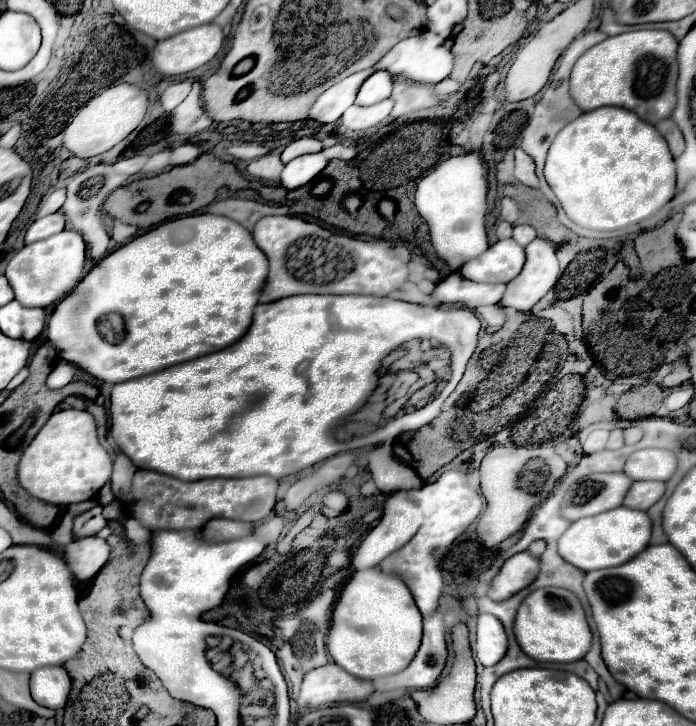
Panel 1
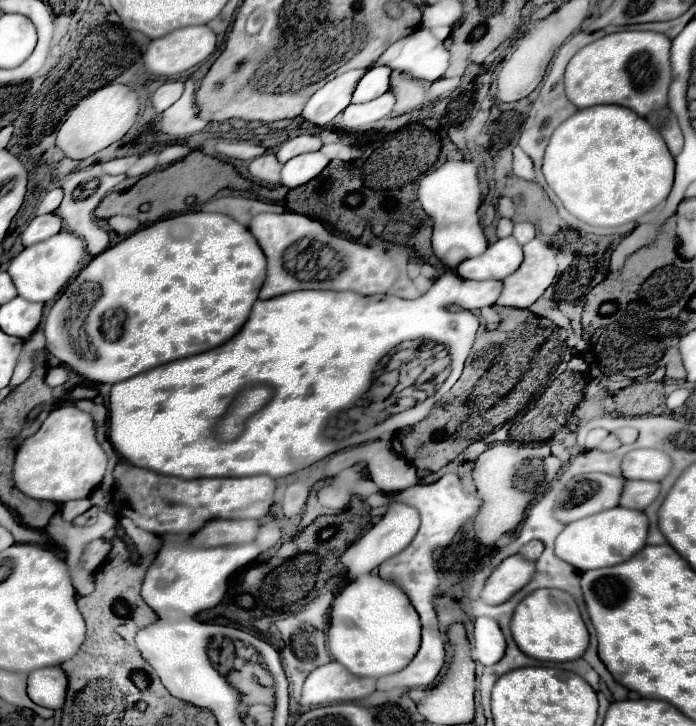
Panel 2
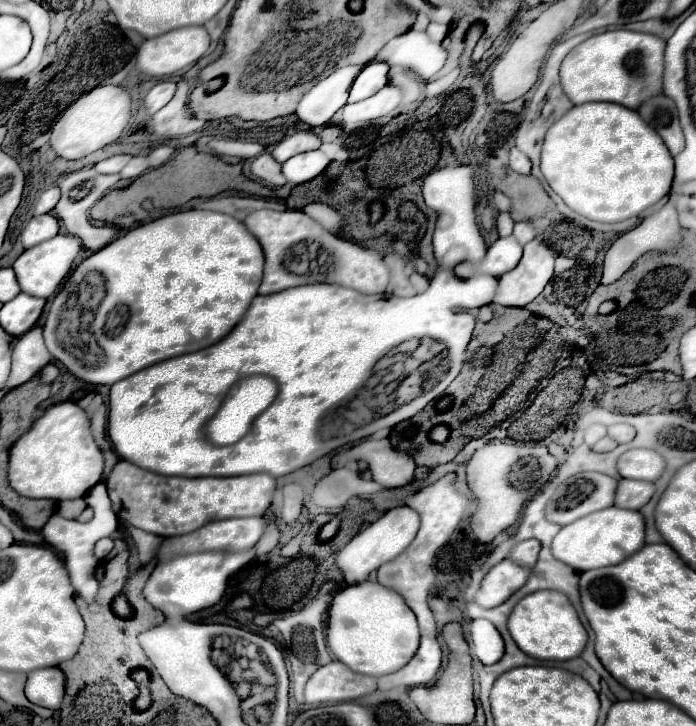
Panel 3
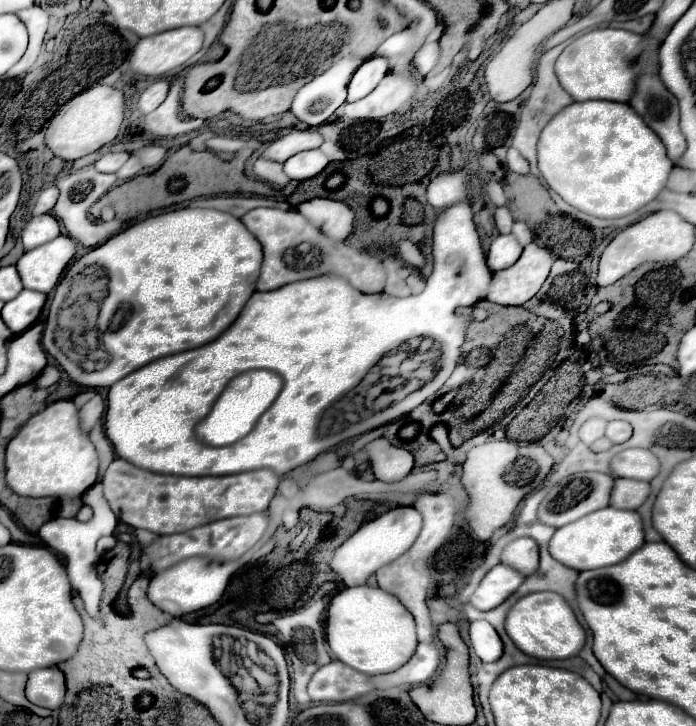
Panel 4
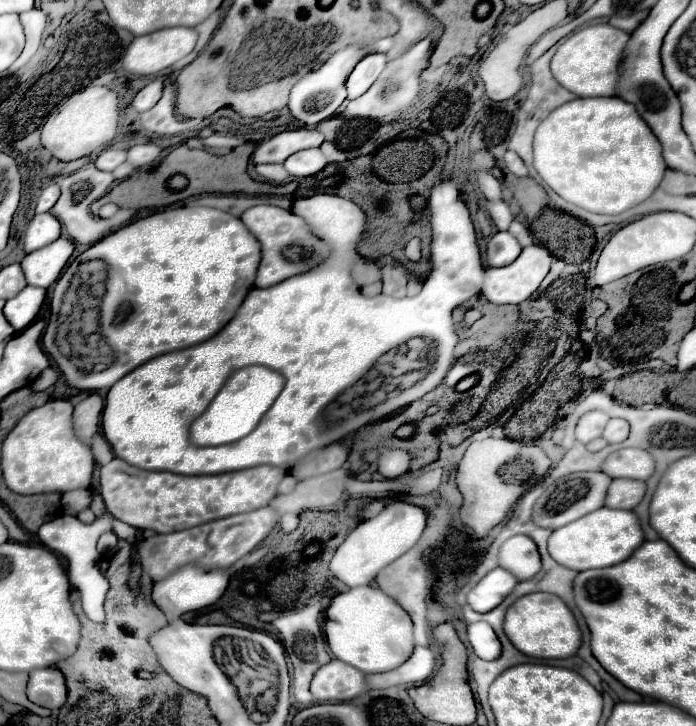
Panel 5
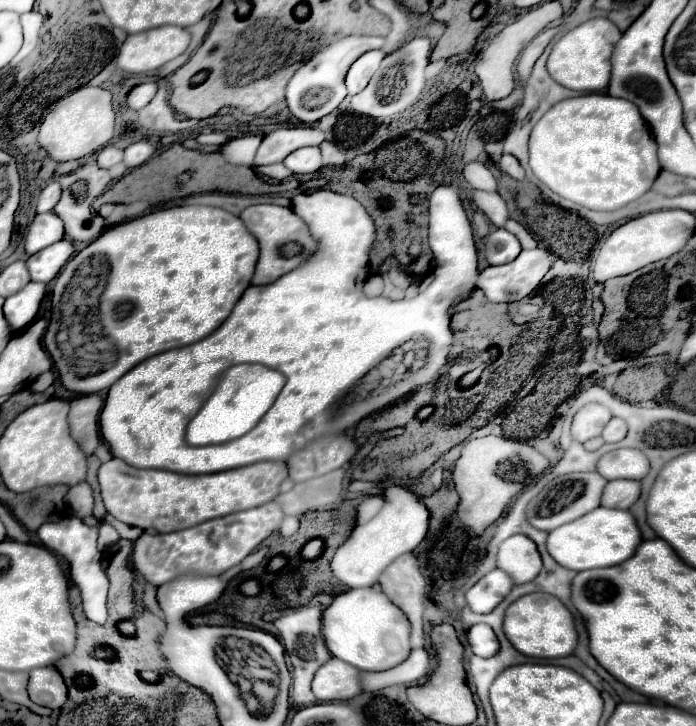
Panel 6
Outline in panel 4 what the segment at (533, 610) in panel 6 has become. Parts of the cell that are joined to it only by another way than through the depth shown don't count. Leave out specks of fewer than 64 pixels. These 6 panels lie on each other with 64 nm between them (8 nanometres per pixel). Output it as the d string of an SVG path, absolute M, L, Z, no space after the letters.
M534 592L520 598L506 616L506 634L516 648L538 660L566 660L578 656L586 634L578 624L572 608L556 592Z

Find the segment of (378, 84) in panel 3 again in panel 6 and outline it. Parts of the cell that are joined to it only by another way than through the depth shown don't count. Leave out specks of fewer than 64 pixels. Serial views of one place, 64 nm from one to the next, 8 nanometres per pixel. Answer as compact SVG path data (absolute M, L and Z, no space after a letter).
M368 50L350 66L350 70L346 74L346 86L348 86L350 96L354 96L356 92L362 92L366 88L370 76L376 72L376 68L380 68L382 58L384 58L382 50Z

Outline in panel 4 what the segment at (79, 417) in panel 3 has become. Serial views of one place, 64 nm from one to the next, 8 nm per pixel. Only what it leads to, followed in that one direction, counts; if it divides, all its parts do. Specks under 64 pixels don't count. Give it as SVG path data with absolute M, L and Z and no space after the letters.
M58 400L48 404L18 430L18 434L6 446L6 470L10 470L10 478L18 478L20 484L26 484L26 494L32 496L82 496L96 482L98 454L90 438L80 430L78 408L72 400Z

